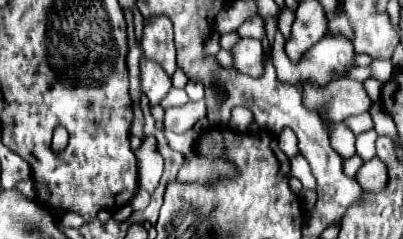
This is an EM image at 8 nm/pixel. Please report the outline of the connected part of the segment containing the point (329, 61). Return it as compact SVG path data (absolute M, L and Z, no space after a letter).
M277 29L273 42L273 64L275 64L275 70L277 70L277 76L281 82L289 82L293 86L301 86L303 82L307 80L313 80L313 82L319 82L319 84L327 84L333 80L333 72L345 72L351 68L351 58L353 58L353 44L351 40L345 40L345 36L329 36L325 34L323 40L319 40L301 60L299 64L291 64L289 58L285 56L285 50L283 50L283 35Z

